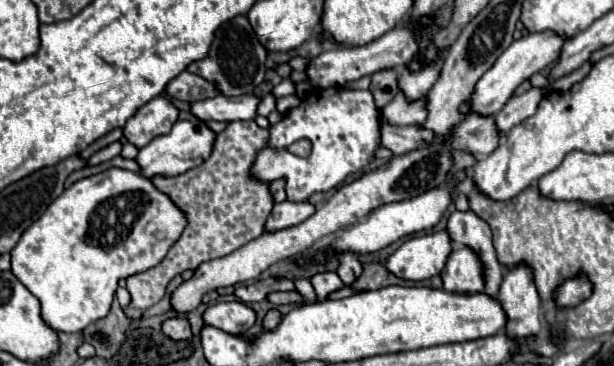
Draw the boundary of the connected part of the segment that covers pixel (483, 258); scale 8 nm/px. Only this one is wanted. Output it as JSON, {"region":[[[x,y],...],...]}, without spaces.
{"region":[[[455,211],[449,217],[447,233],[453,243],[465,245],[477,253],[481,267],[483,267],[483,279],[485,279],[483,293],[495,299],[501,279],[503,279],[503,271],[497,261],[495,247],[491,243],[489,225],[483,219],[477,219],[477,215],[473,211],[467,211],[467,213]]]}

